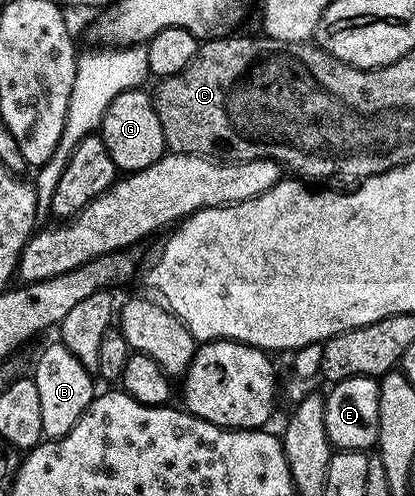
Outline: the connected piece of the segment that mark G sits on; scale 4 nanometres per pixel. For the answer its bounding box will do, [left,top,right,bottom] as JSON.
[98,87,168,174]

